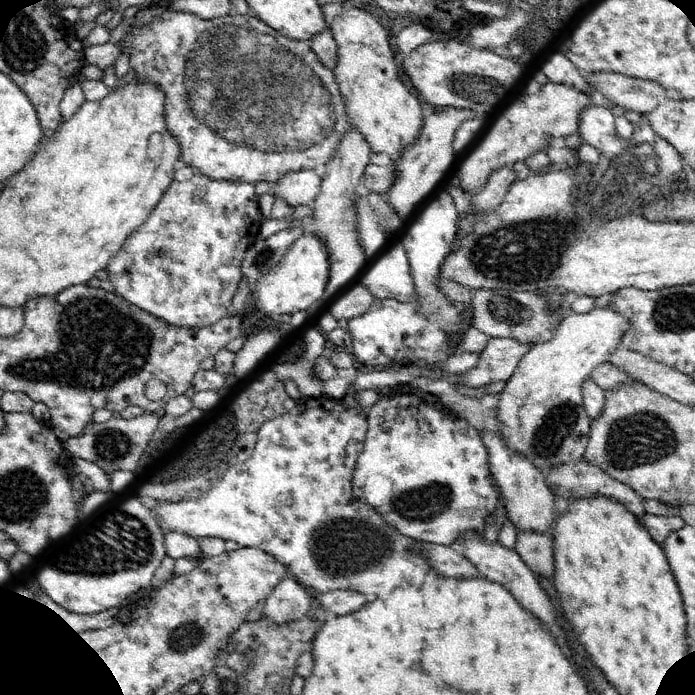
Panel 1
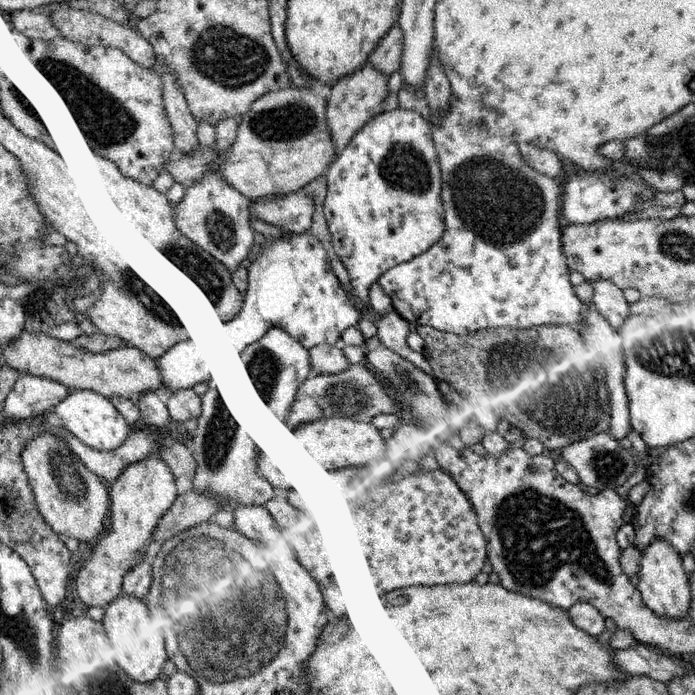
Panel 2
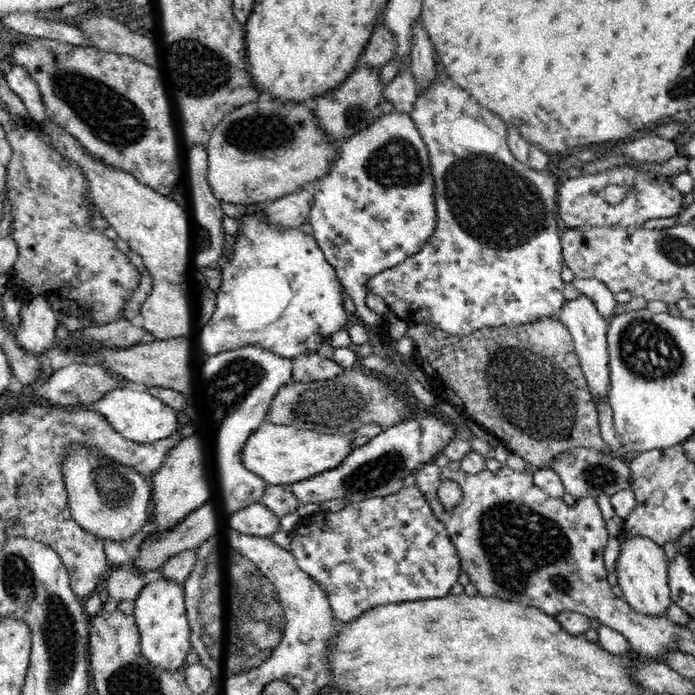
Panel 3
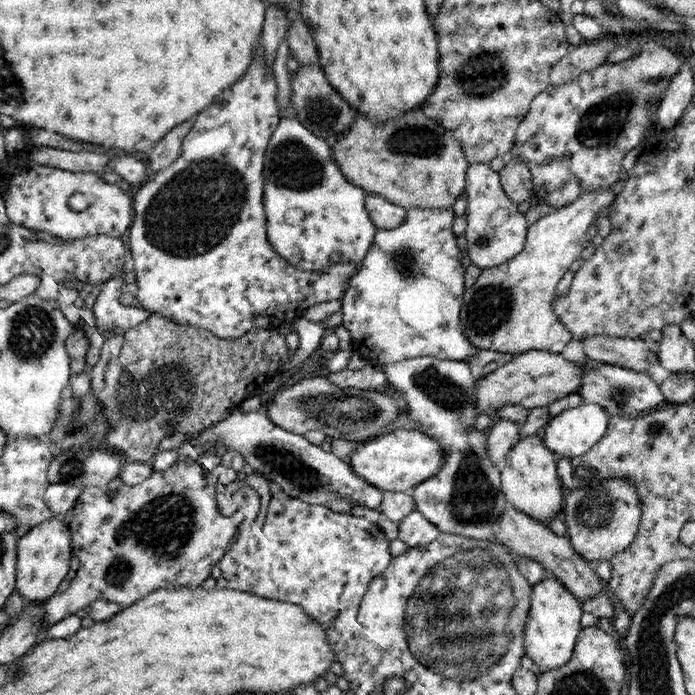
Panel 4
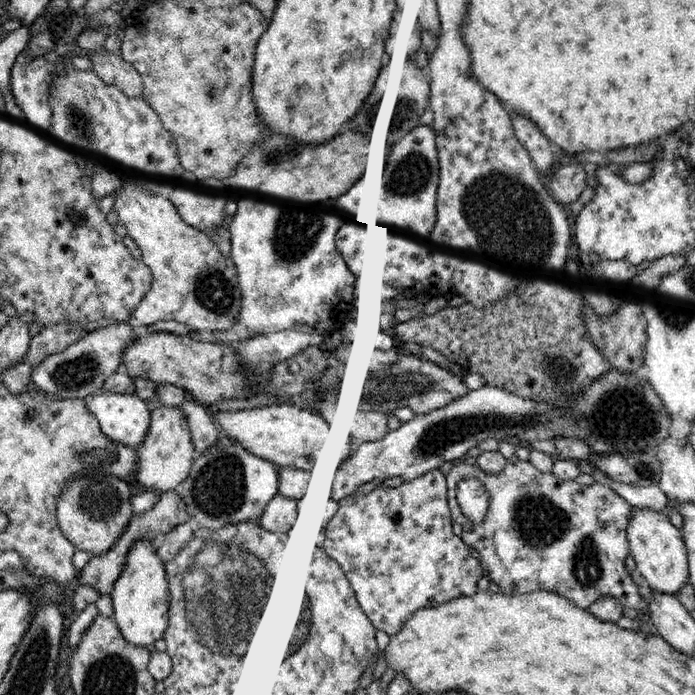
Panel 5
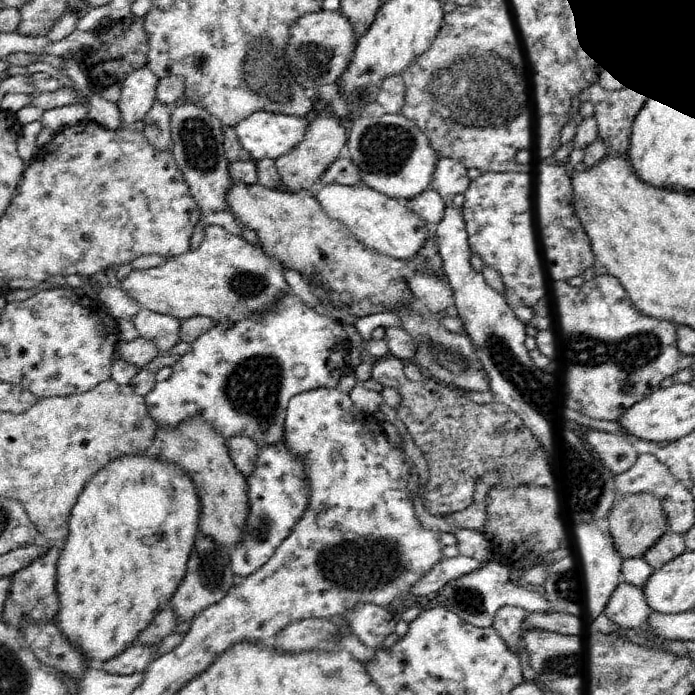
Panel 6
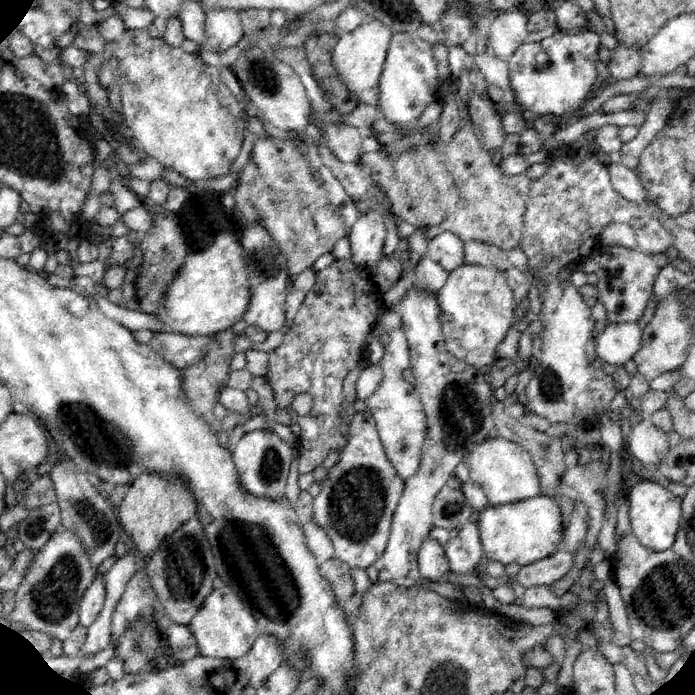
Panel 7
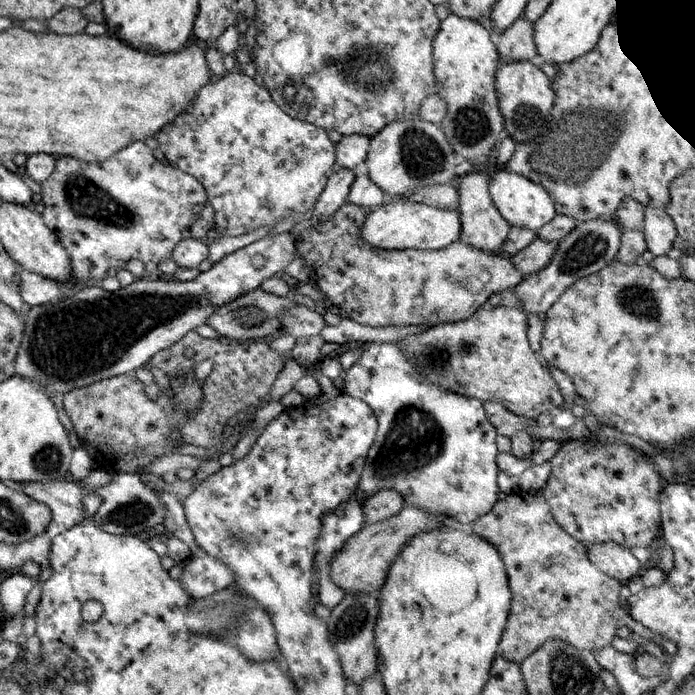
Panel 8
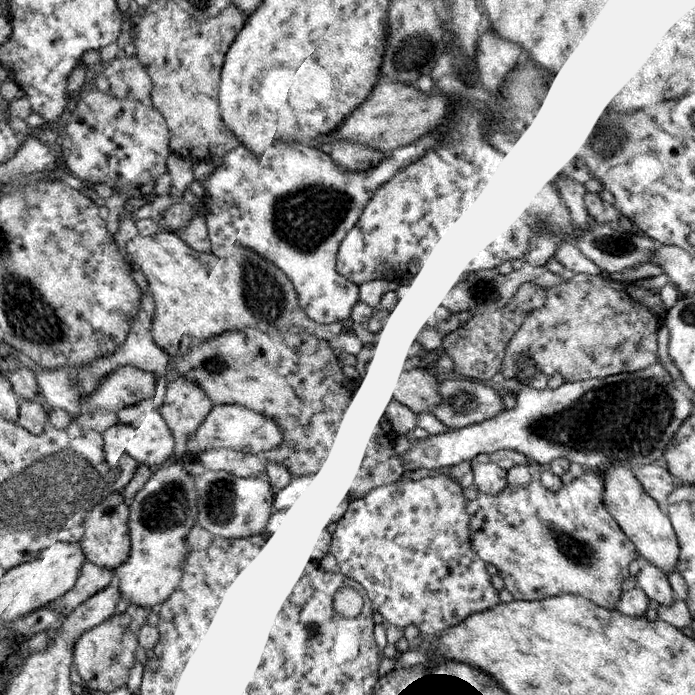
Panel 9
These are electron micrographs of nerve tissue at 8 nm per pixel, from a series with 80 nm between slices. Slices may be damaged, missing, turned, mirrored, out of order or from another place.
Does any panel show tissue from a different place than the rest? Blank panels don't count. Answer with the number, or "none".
7

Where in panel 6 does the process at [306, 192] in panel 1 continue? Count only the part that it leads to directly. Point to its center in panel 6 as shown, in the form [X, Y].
[451, 176]

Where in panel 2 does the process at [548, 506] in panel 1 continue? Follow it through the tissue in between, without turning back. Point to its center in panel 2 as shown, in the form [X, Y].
[353, 103]

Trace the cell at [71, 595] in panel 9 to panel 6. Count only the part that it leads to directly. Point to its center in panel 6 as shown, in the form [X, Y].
[360, 5]

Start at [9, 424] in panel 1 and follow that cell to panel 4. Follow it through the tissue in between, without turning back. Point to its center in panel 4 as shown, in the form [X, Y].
[14, 484]

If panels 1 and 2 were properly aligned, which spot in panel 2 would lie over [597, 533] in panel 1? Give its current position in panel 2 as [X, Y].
[324, 25]

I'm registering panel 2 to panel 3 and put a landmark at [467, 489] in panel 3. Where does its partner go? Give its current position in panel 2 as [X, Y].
[493, 477]

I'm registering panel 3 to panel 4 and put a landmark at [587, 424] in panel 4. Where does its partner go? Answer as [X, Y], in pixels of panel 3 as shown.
[134, 414]

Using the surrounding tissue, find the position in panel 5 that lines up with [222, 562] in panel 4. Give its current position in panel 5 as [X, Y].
[477, 563]

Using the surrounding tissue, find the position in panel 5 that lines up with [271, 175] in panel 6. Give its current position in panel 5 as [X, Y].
[158, 395]

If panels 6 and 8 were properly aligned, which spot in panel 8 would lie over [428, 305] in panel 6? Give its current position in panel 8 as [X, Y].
[310, 278]

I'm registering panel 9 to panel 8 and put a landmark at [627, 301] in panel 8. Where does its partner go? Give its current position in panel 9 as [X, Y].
[38, 317]

